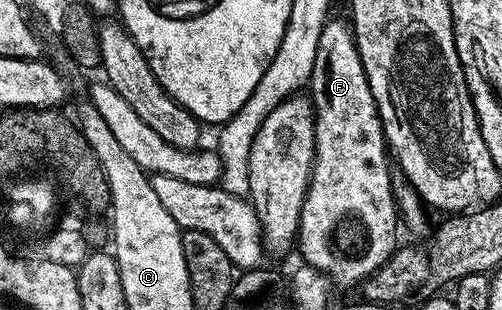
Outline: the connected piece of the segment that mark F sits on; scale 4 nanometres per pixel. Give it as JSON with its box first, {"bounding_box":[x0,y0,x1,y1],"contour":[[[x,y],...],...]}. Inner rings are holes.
{"bounding_box":[296,18,400,288],"contour":[[[345,18],[327,19],[324,33],[320,33],[316,65],[312,69],[308,91],[314,104],[316,145],[314,171],[310,174],[310,188],[306,191],[300,213],[296,247],[302,250],[304,263],[325,274],[335,288],[357,288],[363,279],[387,263],[396,250],[394,222],[397,224],[400,216],[395,206],[392,174],[386,164],[388,151],[381,117],[369,91],[368,77],[354,39],[354,28]]]}

